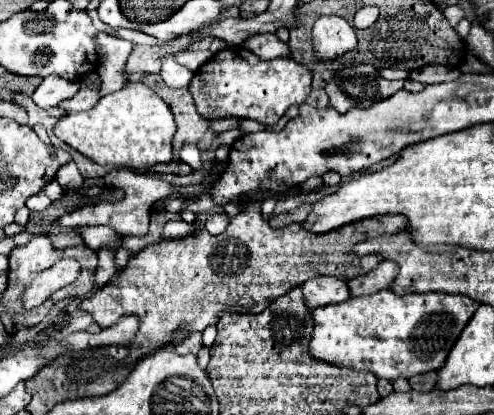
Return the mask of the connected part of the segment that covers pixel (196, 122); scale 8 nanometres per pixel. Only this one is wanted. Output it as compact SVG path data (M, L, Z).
M159 74L155 76L145 76L145 82L147 86L151 86L151 90L155 90L171 108L173 116L175 116L175 124L177 124L177 132L173 136L173 142L175 142L175 152L173 152L173 158L179 160L179 148L183 142L193 142L197 144L203 134L207 132L209 128L209 122L203 118L203 116L197 116L197 110L195 110L195 102L193 102L193 96L187 88L181 88L181 90L173 90L169 88Z

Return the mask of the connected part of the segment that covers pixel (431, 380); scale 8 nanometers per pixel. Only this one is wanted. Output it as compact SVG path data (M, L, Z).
M432 370L425 374L417 375L410 378L409 384L413 390L419 392L427 392L430 391L437 380L437 371Z

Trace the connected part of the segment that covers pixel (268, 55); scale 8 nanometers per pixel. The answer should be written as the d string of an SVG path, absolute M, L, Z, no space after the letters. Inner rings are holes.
M257 34L249 36L243 46L251 50L261 60L271 60L279 56L289 56L289 46L283 44L275 34Z

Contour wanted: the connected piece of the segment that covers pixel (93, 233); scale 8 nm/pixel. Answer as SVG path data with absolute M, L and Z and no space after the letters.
M79 226L77 232L81 234L83 242L91 248L91 250L99 250L105 244L113 244L113 236L115 230L107 228L107 226Z

